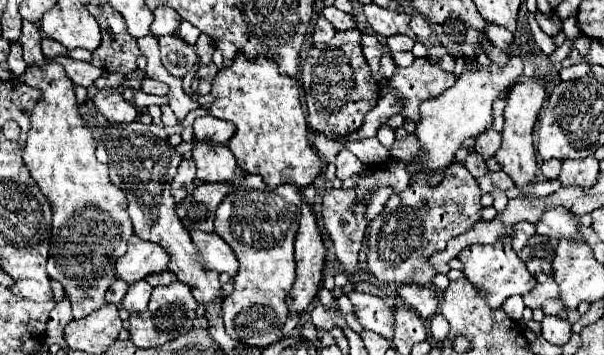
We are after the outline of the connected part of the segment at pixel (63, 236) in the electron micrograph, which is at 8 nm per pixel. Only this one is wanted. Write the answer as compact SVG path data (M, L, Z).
M46 61L44 67L28 67L20 81L42 89L42 99L36 103L30 115L30 131L24 147L24 165L28 167L32 179L38 183L40 191L46 195L52 207L52 247L48 257L48 275L62 283L70 303L74 319L82 319L96 309L104 307L106 291L116 279L116 261L126 253L128 239L134 235L130 217L126 215L126 197L124 193L110 183L108 167L102 165L94 155L94 137L84 127L78 115L78 103L74 97L74 83L62 71L62 65Z

